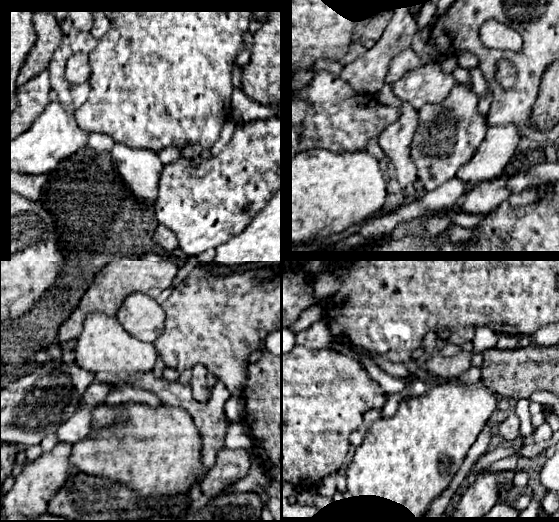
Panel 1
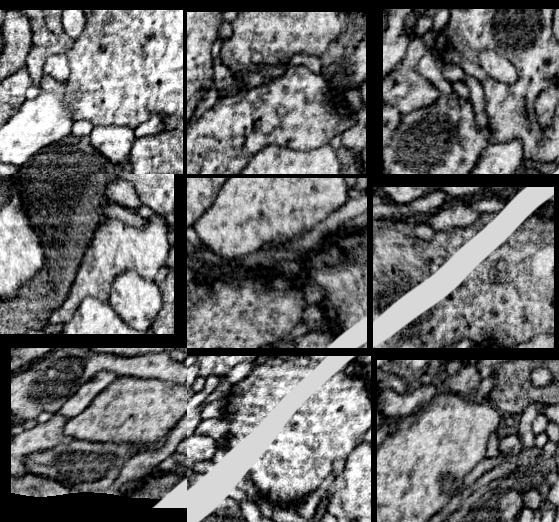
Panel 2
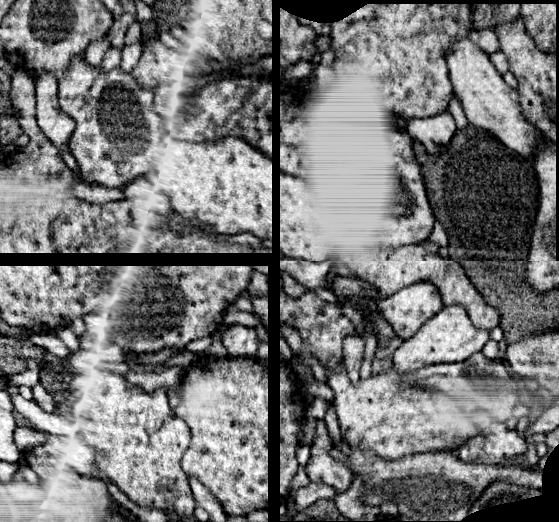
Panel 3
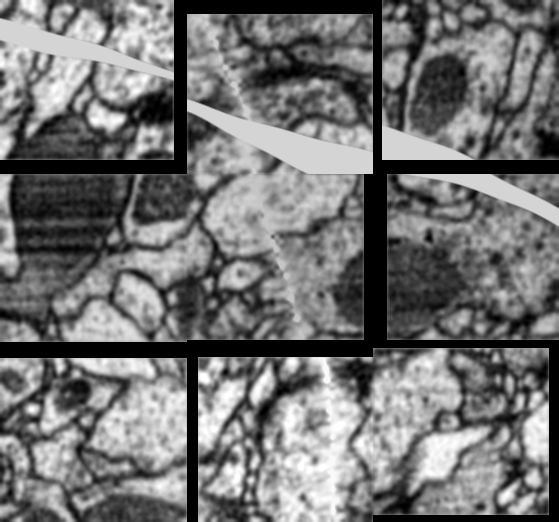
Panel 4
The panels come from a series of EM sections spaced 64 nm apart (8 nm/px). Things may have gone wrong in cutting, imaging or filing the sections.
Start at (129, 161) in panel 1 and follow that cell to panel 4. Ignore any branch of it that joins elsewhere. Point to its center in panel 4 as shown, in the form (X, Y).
(106, 121)

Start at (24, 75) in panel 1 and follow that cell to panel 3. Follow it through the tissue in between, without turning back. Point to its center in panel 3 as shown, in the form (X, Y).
(547, 15)

